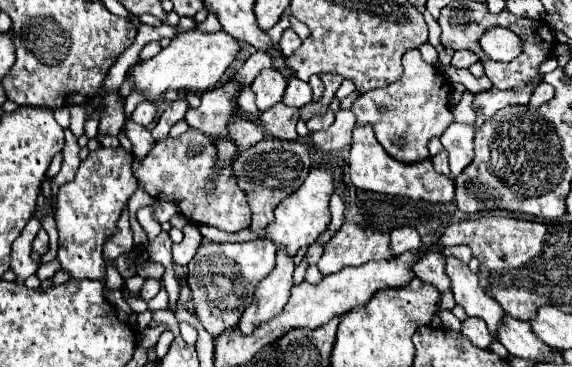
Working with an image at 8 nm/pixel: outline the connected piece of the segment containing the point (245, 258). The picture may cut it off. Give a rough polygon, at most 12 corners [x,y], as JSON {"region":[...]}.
{"region":[[267,238],[201,244],[187,264],[195,314],[237,326],[275,266]]}

